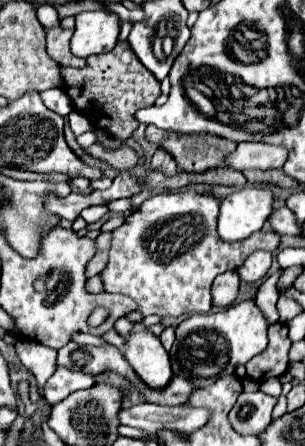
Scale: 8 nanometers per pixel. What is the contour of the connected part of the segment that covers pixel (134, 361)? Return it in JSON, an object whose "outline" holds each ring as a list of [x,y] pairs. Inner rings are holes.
{"outline":[[[132,330],[122,354],[140,380],[150,388],[164,388],[170,382],[172,370],[168,352],[164,350],[160,338],[150,330]]]}

